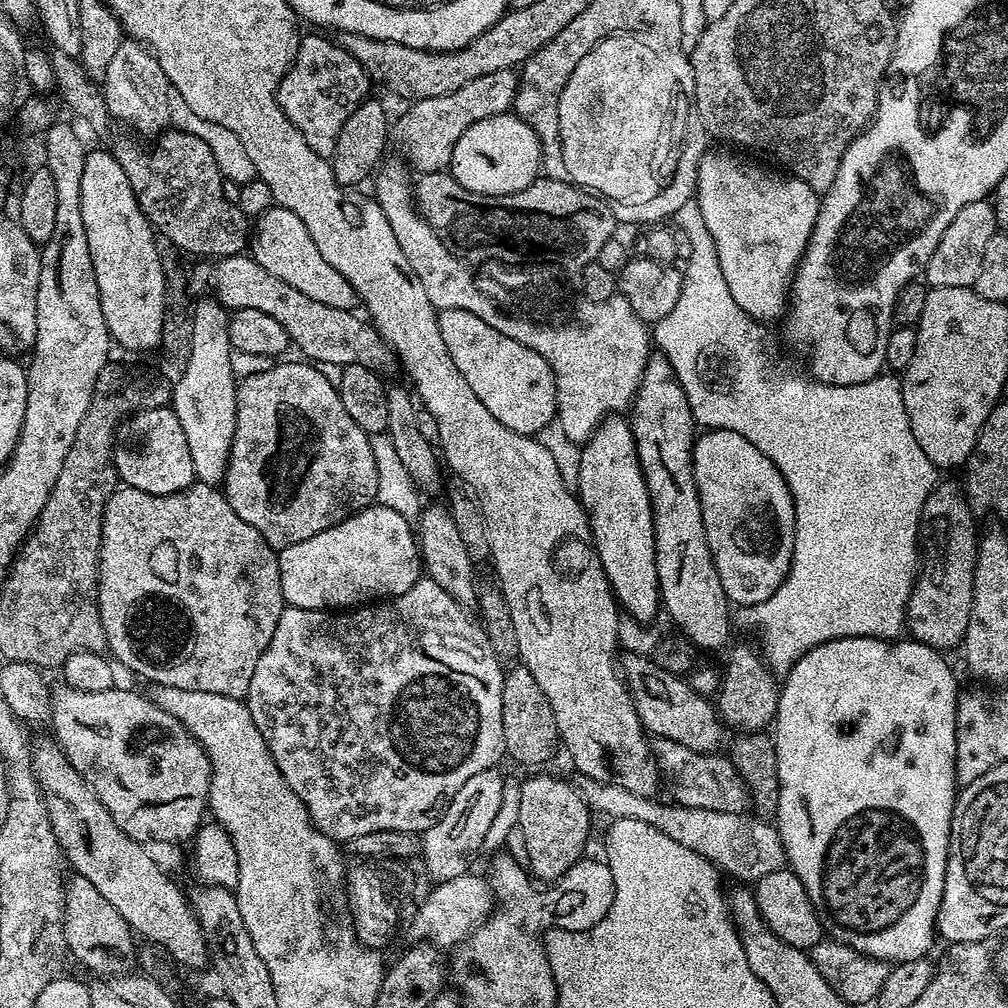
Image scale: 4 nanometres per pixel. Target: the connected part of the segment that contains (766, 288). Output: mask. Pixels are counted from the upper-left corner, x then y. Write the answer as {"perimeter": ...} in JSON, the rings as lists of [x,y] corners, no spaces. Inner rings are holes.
{"perimeter":[[[705,151],[702,162],[698,166],[698,182],[696,183],[696,195],[694,203],[702,210],[702,216],[706,221],[706,228],[714,237],[714,244],[718,249],[718,262],[722,265],[722,274],[726,278],[726,286],[730,286],[730,294],[734,294],[734,302],[742,306],[746,315],[751,316],[757,322],[764,320],[776,320],[785,315],[786,309],[790,303],[790,289],[792,286],[792,277],[796,274],[796,267],[799,266],[801,258],[812,237],[814,222],[820,213],[821,197],[806,182],[802,182],[798,177],[791,174],[784,176],[775,176],[772,172],[767,172],[764,168],[759,168],[756,164],[747,164],[744,160],[739,160],[736,156],[731,156],[728,152]]]}

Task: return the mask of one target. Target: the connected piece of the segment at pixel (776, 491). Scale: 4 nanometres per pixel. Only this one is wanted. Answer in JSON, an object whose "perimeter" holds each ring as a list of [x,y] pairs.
{"perimeter":[[[710,428],[697,435],[692,448],[692,469],[706,526],[706,542],[710,542],[722,590],[726,590],[729,601],[736,606],[766,602],[787,578],[794,554],[794,498],[790,486],[786,486],[786,478],[782,478],[778,466],[754,442],[746,442],[742,434],[725,428]]]}

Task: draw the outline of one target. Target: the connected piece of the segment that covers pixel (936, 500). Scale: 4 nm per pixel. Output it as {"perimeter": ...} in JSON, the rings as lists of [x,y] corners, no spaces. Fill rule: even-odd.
{"perimeter":[[[944,480],[928,493],[926,502],[920,507],[920,534],[918,551],[921,555],[916,573],[916,582],[908,599],[906,632],[911,639],[937,650],[959,649],[964,642],[966,626],[970,622],[970,606],[974,598],[974,566],[976,565],[976,546],[978,543],[977,517],[968,505],[968,497],[959,483]]]}

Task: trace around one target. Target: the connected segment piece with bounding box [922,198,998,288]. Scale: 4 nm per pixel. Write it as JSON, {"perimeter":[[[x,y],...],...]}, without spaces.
{"perimeter":[[[985,198],[962,206],[962,210],[958,210],[954,222],[950,222],[950,226],[946,226],[946,234],[942,234],[942,242],[938,242],[938,247],[934,249],[934,254],[922,273],[927,287],[973,287],[978,278],[978,269],[982,266],[982,253],[997,230],[996,211],[992,209],[991,199]]]}

